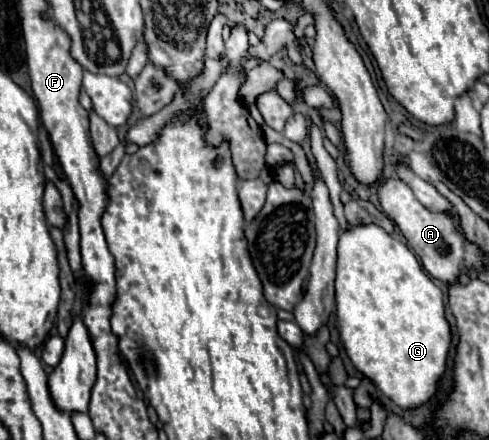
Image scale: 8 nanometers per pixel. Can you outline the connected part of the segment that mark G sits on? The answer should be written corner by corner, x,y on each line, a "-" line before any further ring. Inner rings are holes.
375,224
351,226
339,236
335,294
339,332
353,366
373,380
373,384
403,410
413,410
429,402
437,394
439,380
445,372
451,346
451,326
445,318
443,292
423,272
413,252

